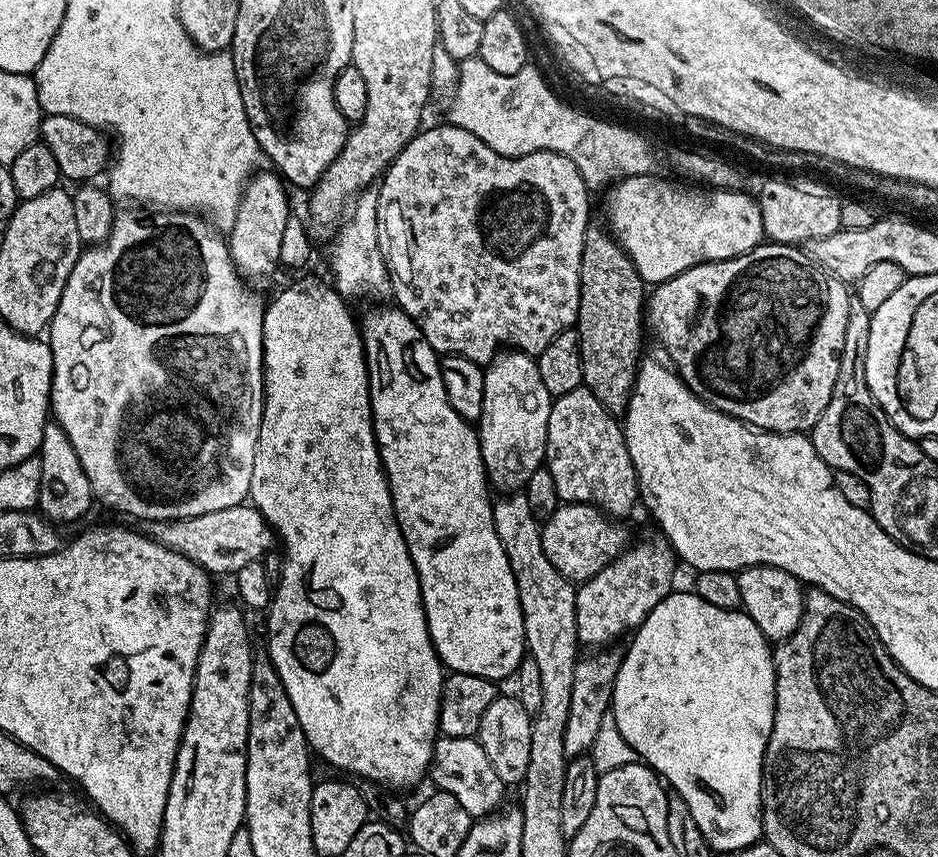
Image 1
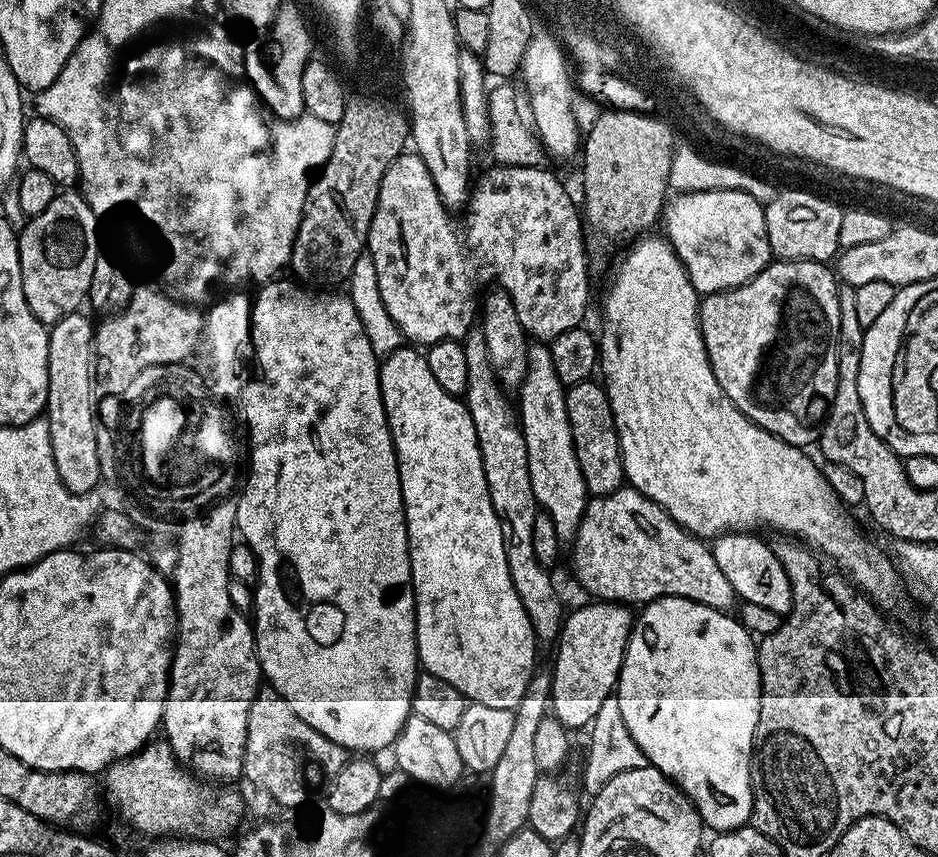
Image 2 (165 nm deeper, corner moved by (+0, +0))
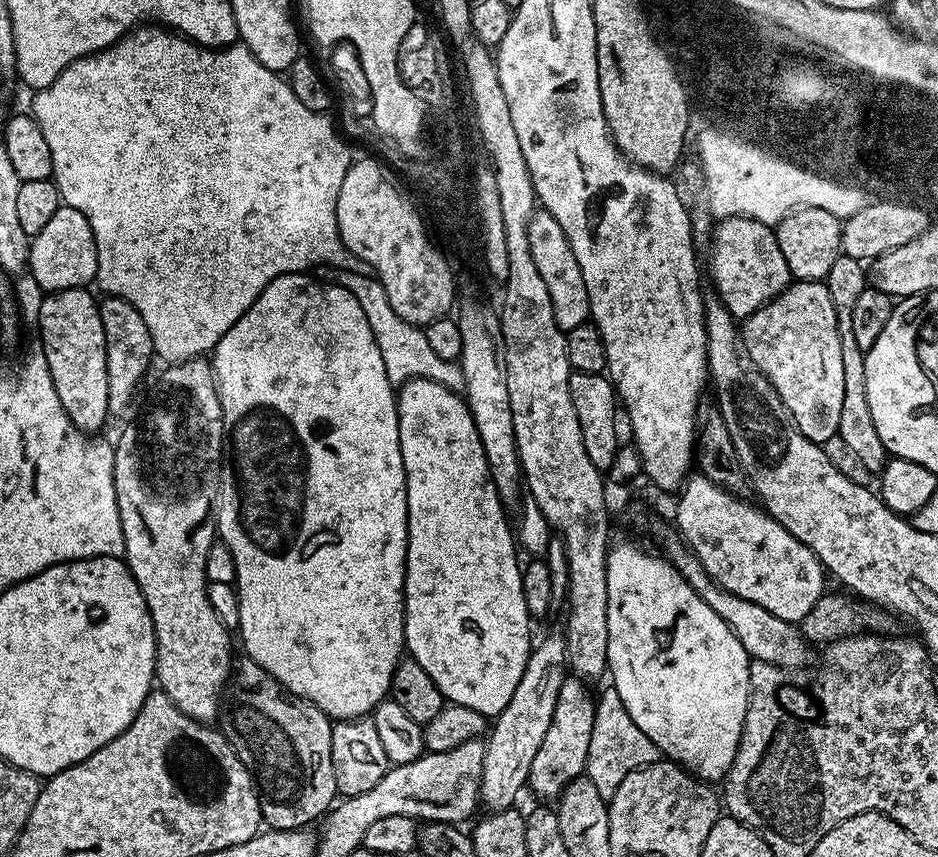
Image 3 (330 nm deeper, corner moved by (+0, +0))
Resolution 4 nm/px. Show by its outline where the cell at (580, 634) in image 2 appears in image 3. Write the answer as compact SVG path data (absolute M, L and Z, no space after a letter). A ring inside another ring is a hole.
M566 678L562 682L562 690L558 690L558 702L554 702L554 718L550 718L546 738L542 738L542 747L530 765L528 775L527 787L530 792L532 788L534 795L544 799L541 801L555 801L571 780L585 775L597 705L594 696L588 693L588 688L589 685L579 678Z

